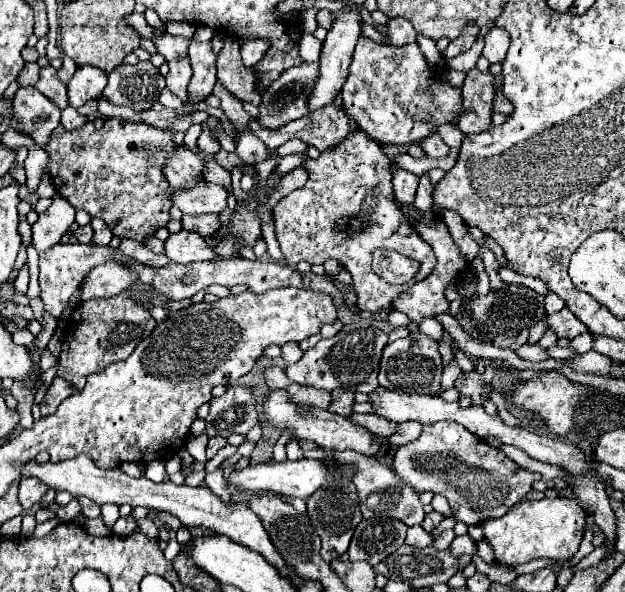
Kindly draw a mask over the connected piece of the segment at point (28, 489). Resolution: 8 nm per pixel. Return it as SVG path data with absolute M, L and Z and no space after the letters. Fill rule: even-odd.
M22 478L20 480L20 490L18 490L18 500L24 510L30 510L34 504L40 502L40 498L46 494L48 486L36 478Z

